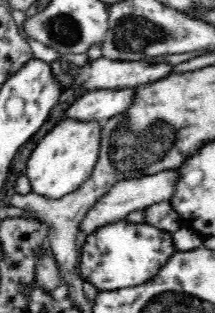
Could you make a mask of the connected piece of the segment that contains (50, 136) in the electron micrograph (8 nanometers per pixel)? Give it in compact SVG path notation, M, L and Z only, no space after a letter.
M63 117L57 125L54 125L34 145L35 149L24 169L31 182L31 192L48 198L62 198L65 194L78 190L78 187L90 178L98 162L102 128L102 122L70 117Z

